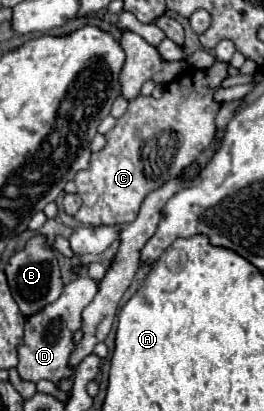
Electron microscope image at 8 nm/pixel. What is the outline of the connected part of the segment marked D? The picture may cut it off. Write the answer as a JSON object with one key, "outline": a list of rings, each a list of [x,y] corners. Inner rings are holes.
{"outline":[[[77,276],[73,282],[69,282],[63,288],[63,294],[53,306],[47,306],[41,314],[35,314],[33,318],[27,318],[25,322],[25,338],[23,344],[17,348],[19,350],[19,376],[29,382],[39,382],[41,378],[59,382],[61,378],[69,378],[73,370],[67,366],[69,352],[73,350],[73,332],[81,328],[81,312],[83,308],[95,298],[99,290],[99,284],[93,278],[87,276]]]}

